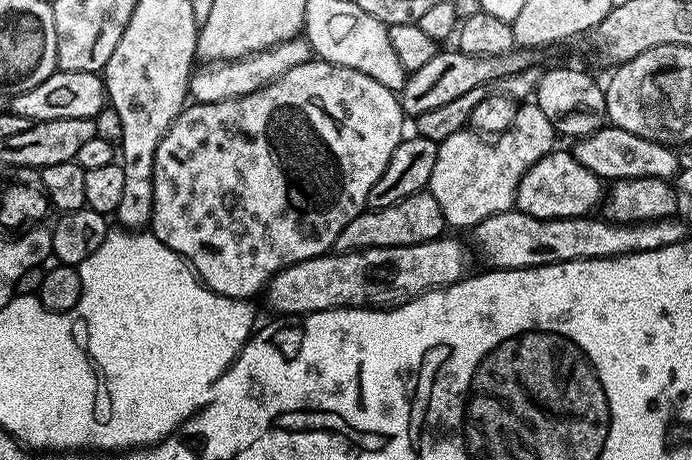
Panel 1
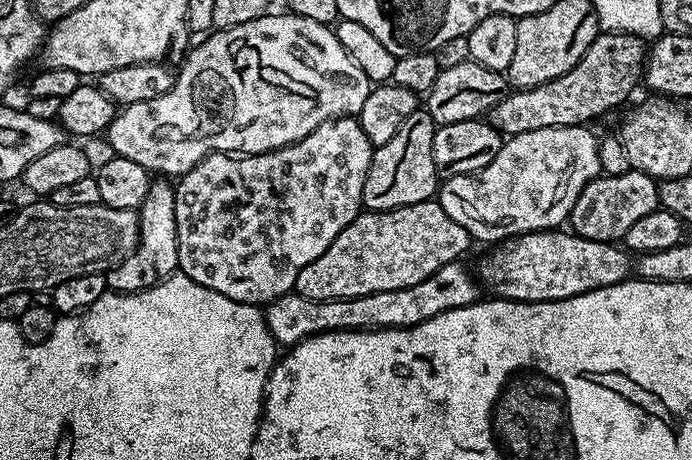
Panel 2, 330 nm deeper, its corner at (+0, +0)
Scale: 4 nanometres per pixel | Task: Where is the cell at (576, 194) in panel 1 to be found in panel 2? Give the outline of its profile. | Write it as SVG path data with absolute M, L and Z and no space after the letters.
M628 171L617 176L599 175L578 194L570 217L571 231L591 240L623 241L626 230L645 214L660 207L660 190L655 179L638 171Z

